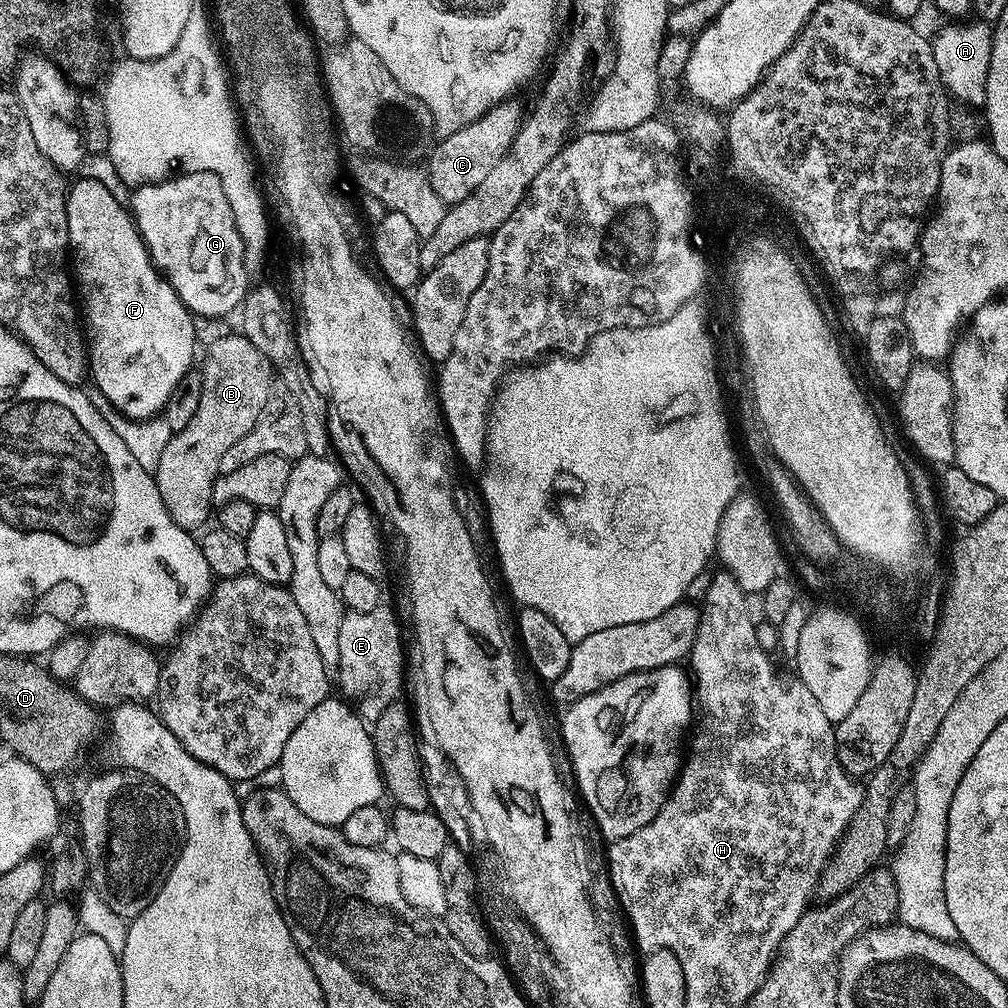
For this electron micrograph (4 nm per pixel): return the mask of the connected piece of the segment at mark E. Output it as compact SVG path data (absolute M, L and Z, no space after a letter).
M387 606L370 610L366 614L345 611L342 630L338 630L338 675L344 690L343 699L355 708L361 720L371 722L382 715L386 706L401 699L400 687L404 684L404 648L400 645L400 624Z

